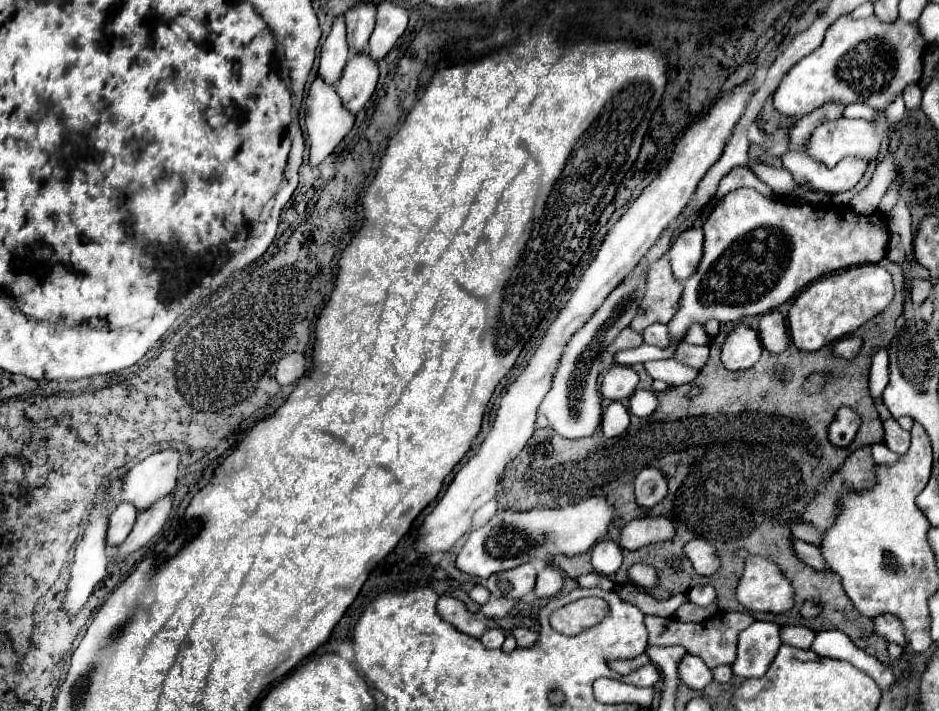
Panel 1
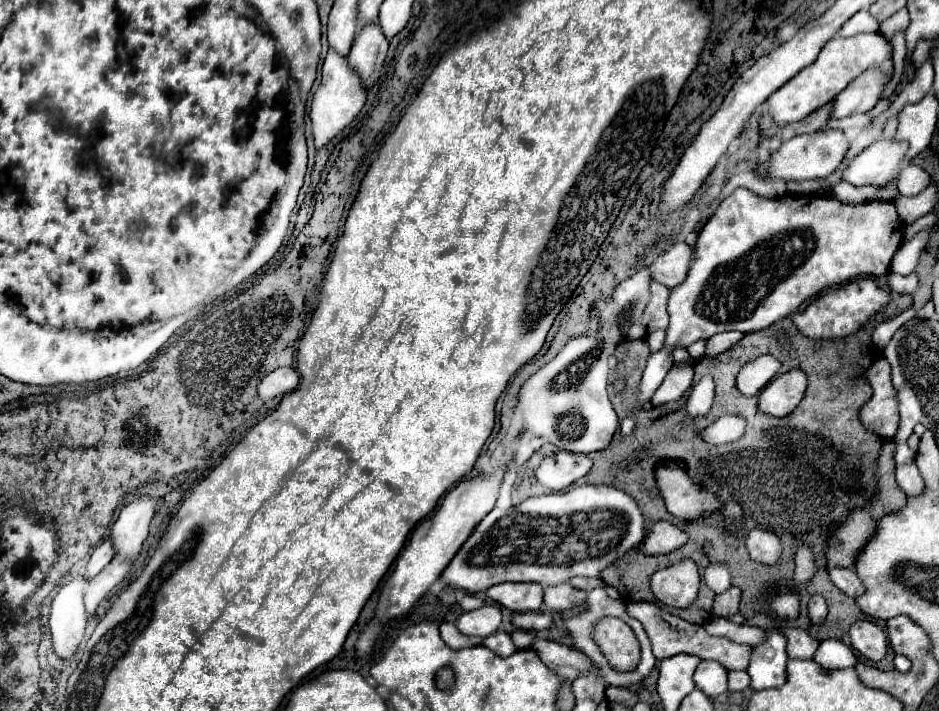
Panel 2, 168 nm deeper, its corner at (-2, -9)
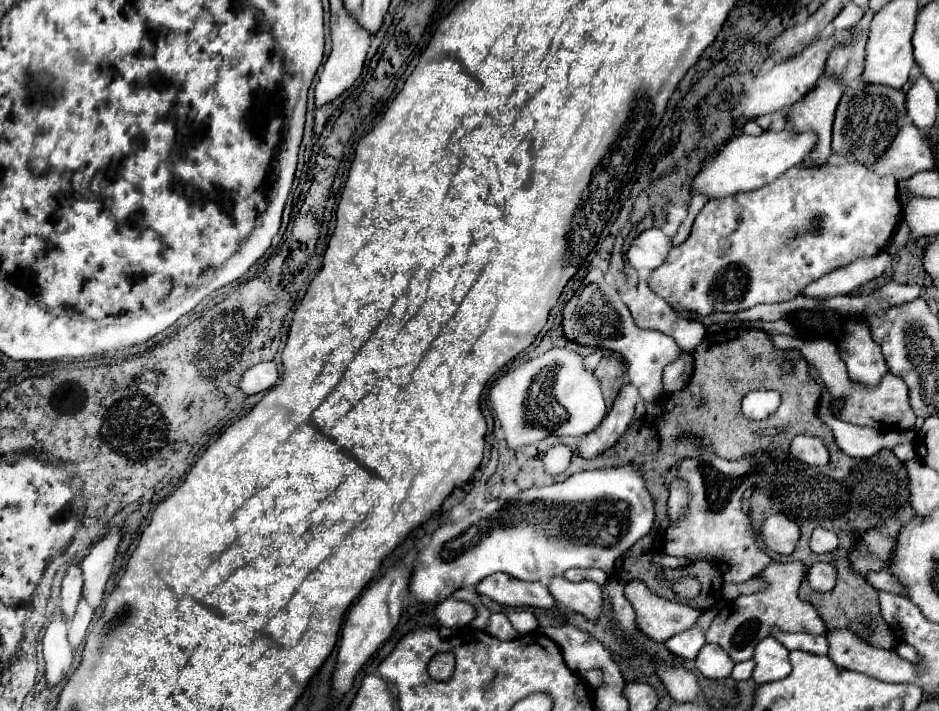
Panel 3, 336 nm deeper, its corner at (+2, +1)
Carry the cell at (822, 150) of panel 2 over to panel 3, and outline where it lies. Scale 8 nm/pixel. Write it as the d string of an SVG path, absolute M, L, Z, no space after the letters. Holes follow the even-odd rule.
M780 130L780 132L764 132L760 136L748 136L740 134L730 138L722 150L708 158L702 166L702 170L692 178L692 192L704 194L708 200L720 200L726 196L758 190L764 184L770 184L780 174L784 174L788 168L802 164L802 160L812 152L812 146L816 144L816 136L812 132L796 134L794 130Z

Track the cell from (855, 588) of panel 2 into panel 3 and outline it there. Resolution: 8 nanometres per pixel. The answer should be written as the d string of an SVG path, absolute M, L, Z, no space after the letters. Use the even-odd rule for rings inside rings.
M876 572L876 574L866 574L866 580L876 588L876 590L886 590L892 594L906 594L906 588L898 582L898 578L894 578L888 572Z

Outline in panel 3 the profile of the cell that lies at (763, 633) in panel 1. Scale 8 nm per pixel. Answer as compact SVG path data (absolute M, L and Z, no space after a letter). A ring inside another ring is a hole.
M772 636L758 642L758 646L754 650L754 662L756 662L756 668L752 674L754 682L766 684L766 682L786 678L792 670L788 654L790 652Z

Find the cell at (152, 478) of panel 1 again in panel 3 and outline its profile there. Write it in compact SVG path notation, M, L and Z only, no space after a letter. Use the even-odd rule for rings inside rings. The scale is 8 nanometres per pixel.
M110 530L100 542L96 542L90 550L90 554L82 560L82 596L84 600L94 608L100 610L102 596L104 596L104 586L108 582L108 576L112 572L112 562L116 556L116 548L122 540L120 530Z

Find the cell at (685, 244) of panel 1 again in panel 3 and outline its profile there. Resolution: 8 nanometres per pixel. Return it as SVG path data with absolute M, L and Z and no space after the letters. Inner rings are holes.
M650 228L632 240L626 258L638 272L652 272L656 266L660 266L660 262L664 262L668 250L670 238L660 228Z

